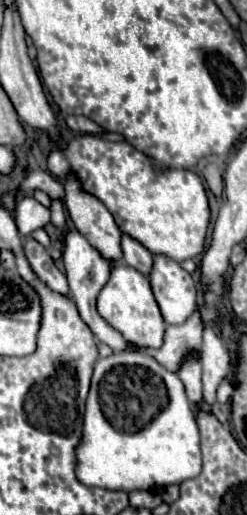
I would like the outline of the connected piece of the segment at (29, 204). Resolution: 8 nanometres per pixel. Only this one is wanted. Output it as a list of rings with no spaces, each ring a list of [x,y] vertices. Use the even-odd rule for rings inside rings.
[[[24,197],[16,207],[16,225],[22,237],[28,237],[32,231],[46,227],[50,221],[50,209],[42,207],[36,199]]]

